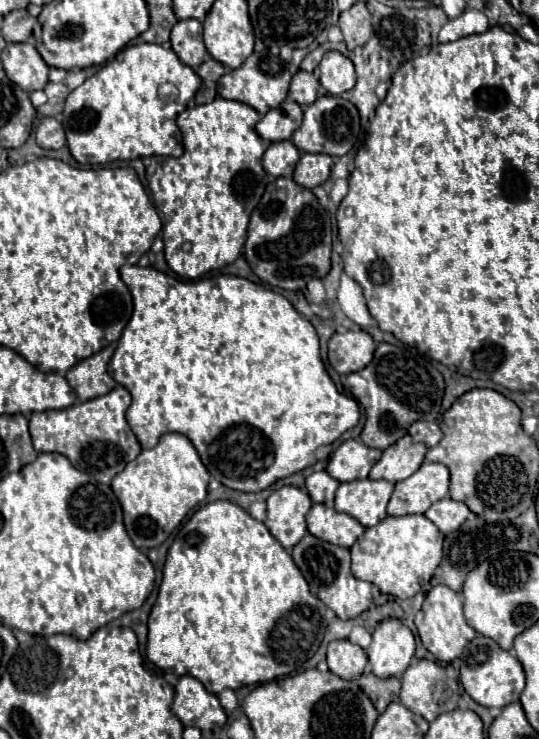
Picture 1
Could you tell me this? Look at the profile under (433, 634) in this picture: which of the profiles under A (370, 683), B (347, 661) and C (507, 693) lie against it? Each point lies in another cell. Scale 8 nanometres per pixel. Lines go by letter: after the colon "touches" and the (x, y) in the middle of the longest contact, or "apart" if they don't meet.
A: apart
B: apart
C: touches (466, 645)

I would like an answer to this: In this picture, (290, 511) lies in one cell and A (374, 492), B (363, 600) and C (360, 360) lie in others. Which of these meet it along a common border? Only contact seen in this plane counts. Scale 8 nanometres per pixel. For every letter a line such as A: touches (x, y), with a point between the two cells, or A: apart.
A: apart
B: touches (298, 541)
C: apart

